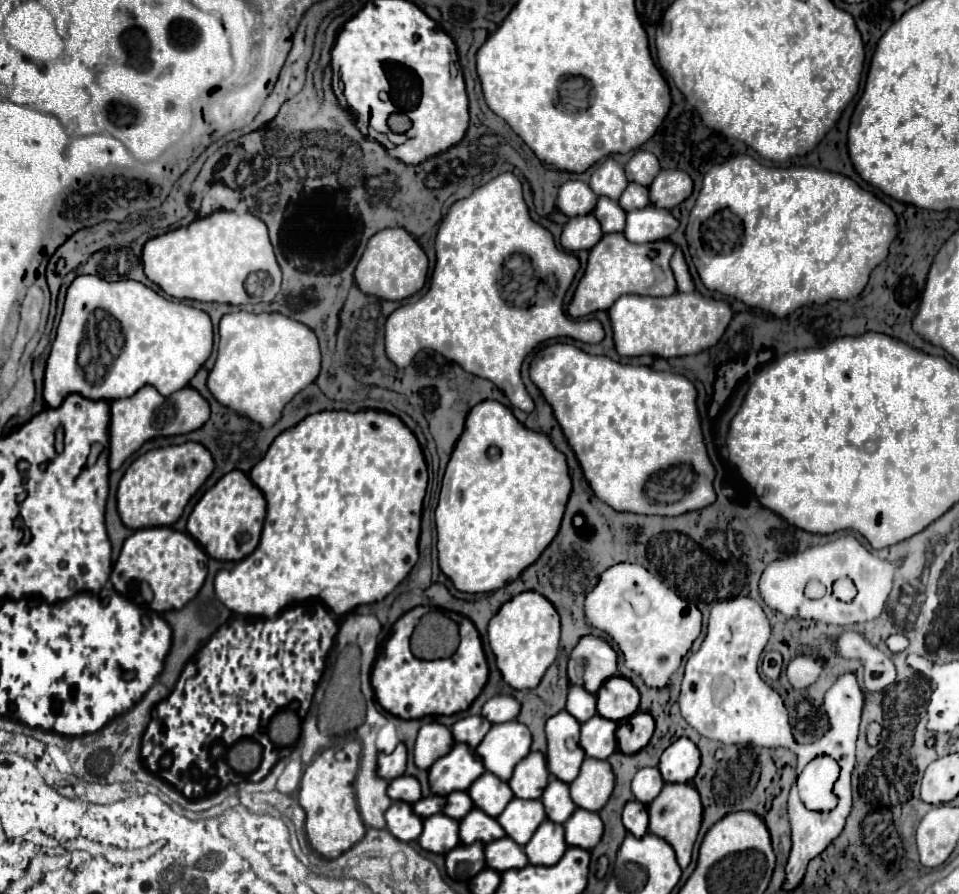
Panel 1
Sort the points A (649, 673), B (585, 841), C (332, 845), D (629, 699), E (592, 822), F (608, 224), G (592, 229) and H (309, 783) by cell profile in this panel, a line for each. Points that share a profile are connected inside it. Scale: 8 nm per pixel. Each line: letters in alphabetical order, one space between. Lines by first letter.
A
B E
C H
D
F
G

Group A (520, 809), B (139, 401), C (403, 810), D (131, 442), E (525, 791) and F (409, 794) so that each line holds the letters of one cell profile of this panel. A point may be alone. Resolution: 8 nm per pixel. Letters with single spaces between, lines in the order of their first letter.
A
B D
C
E
F

